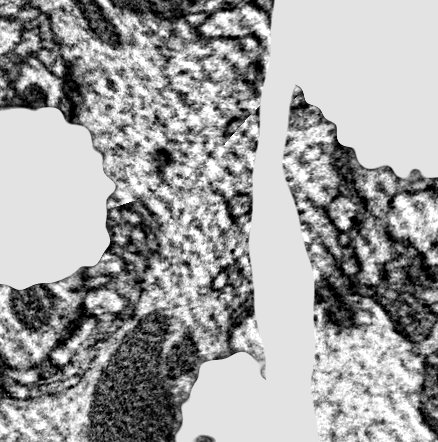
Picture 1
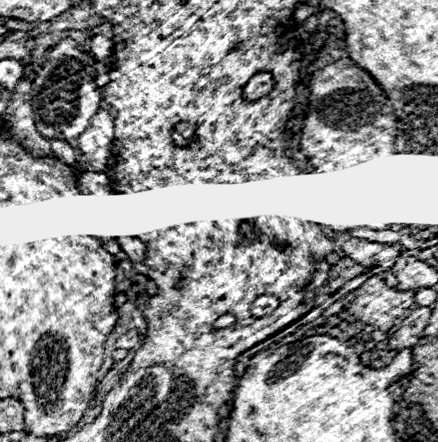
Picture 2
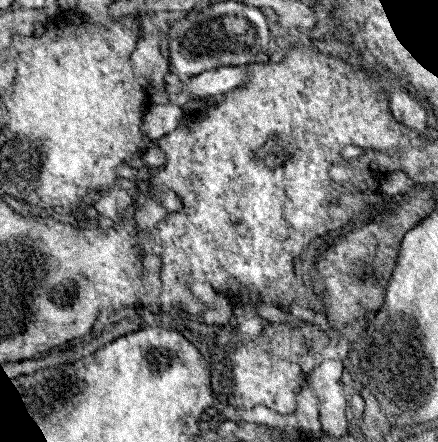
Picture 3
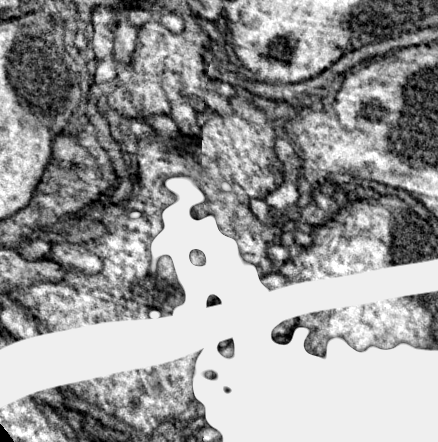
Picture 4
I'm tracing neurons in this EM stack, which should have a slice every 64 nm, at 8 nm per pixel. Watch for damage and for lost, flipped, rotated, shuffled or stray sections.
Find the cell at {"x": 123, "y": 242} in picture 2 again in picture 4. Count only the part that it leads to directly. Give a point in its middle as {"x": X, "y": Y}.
{"x": 278, "y": 254}

